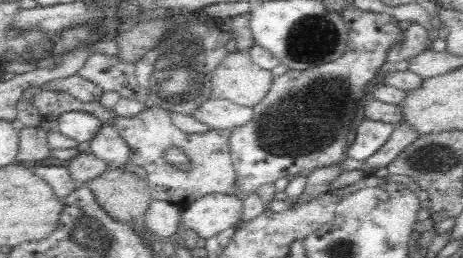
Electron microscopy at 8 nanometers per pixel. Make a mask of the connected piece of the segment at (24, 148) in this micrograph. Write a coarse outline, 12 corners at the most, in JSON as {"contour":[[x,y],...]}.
{"contour":[[19,129],[16,163],[29,165],[50,156],[47,132]]}

